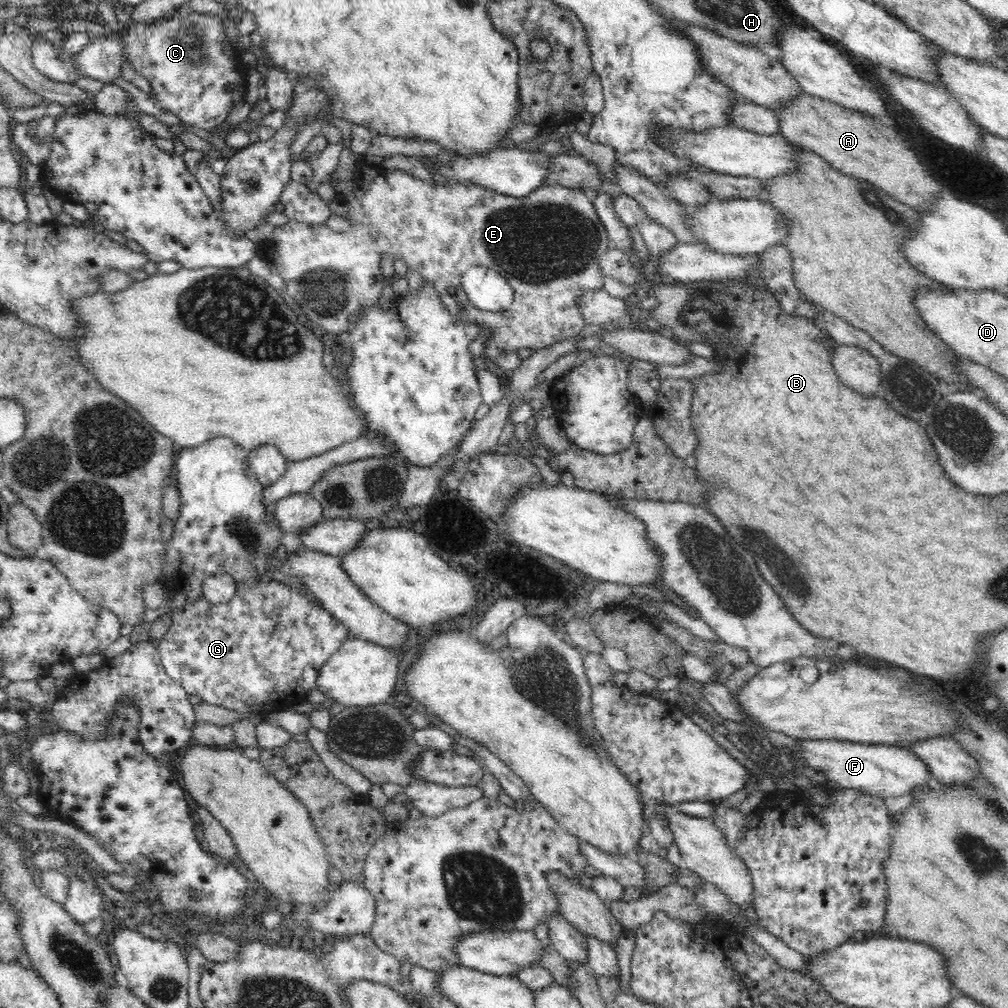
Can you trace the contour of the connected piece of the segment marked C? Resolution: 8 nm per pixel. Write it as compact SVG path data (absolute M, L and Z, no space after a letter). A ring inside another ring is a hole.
M186 3L167 18L150 23L128 23L123 27L123 41L114 39L109 32L96 38L82 52L76 53L74 67L80 77L112 84L116 78L122 76L122 64L130 62L138 75L150 83L152 94L149 96L162 111L176 115L186 125L209 131L222 125L228 114L236 113L233 100L244 99L246 74L255 69L255 64L242 49L232 54L224 50L222 44L228 42L227 36L222 35L224 22L220 16L192 11L189 3ZM226 86L231 86L231 90L226 91Z

